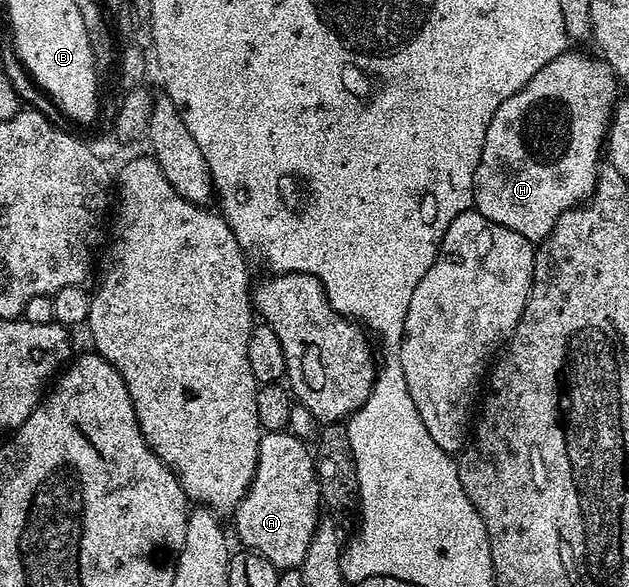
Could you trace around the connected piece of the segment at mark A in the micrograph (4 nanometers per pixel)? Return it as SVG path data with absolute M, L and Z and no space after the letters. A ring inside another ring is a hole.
M288 431L262 432L253 481L232 514L237 537L245 544L242 546L263 555L278 571L298 568L303 555L307 555L322 509L317 466L310 446Z

